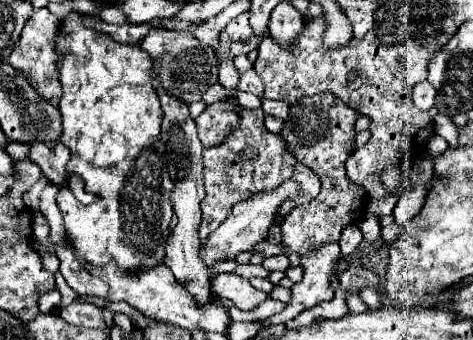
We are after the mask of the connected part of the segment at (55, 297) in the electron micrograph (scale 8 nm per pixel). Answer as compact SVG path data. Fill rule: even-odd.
M55 289L55 291L49 291L45 295L39 297L39 311L43 313L55 313L59 309L59 303L61 303L61 293Z

